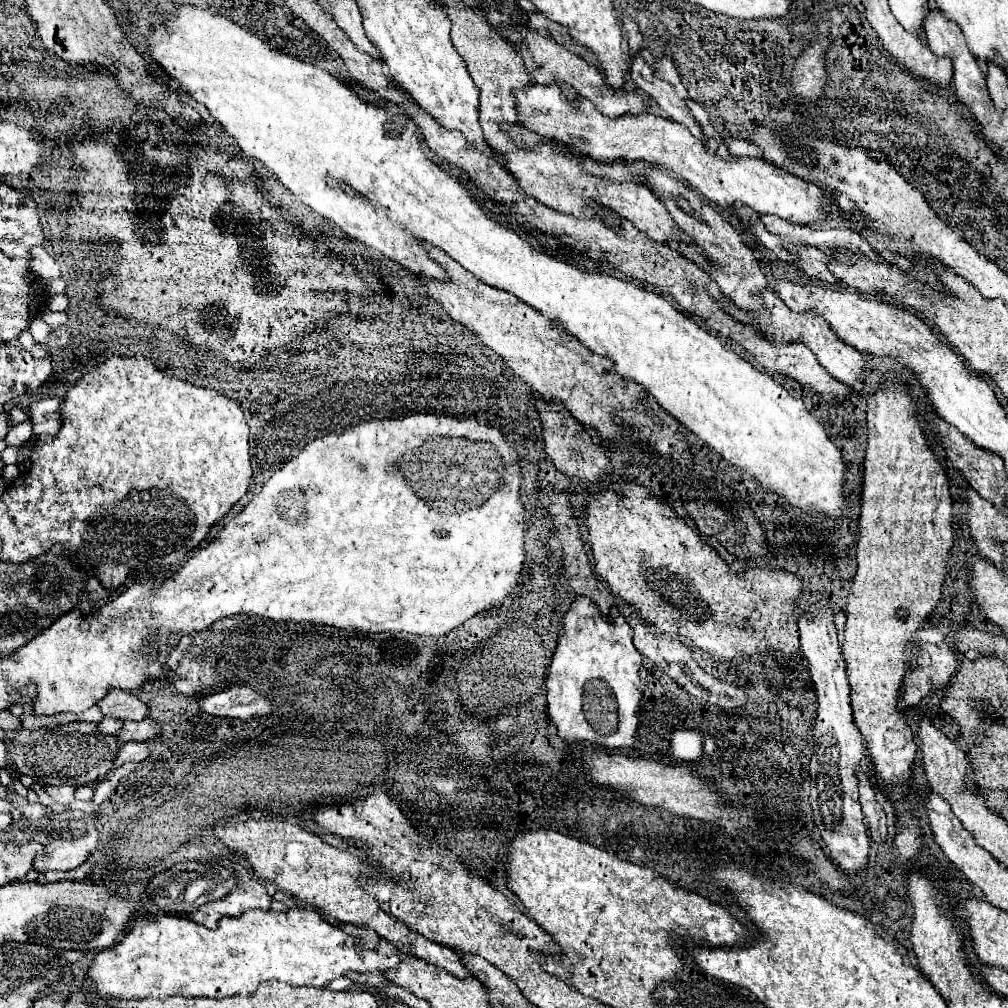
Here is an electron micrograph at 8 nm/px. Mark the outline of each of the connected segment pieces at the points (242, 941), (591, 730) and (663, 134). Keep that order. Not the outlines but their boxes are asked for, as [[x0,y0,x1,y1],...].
[[87,908,399,1000],[545,598,643,758],[517,84,825,224]]

